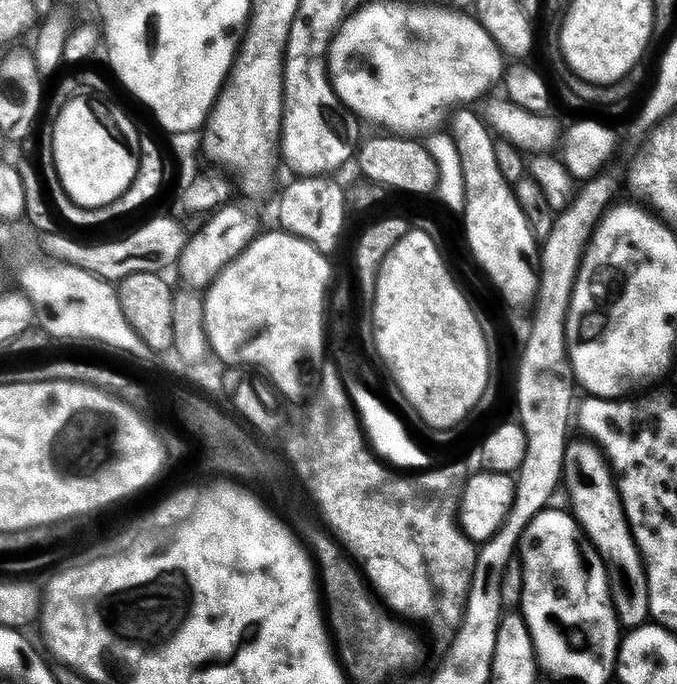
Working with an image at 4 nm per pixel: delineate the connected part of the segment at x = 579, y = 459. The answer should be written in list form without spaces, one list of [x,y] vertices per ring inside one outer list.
[[[573,443],[566,450],[564,459],[563,487],[568,488],[568,500],[570,511],[580,523],[580,529],[588,537],[590,543],[596,547],[597,552],[604,557],[605,561],[620,575],[620,580],[609,579],[608,588],[612,591],[612,605],[616,611],[616,617],[621,629],[631,630],[643,628],[649,623],[652,611],[650,610],[650,590],[648,589],[648,572],[644,569],[644,560],[640,556],[640,547],[636,545],[636,539],[632,537],[632,527],[628,525],[628,519],[624,513],[624,503],[620,501],[620,492],[614,481],[614,474],[603,452],[596,447],[595,443]]]

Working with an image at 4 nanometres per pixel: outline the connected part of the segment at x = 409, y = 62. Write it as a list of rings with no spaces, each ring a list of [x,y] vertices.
[[[365,3],[341,25],[327,57],[332,88],[341,105],[364,120],[385,124],[392,134],[416,134],[412,132],[418,131],[435,112],[471,105],[471,100],[478,99],[495,84],[497,87],[506,75],[506,57],[479,19],[447,6],[411,8],[408,4]]]

